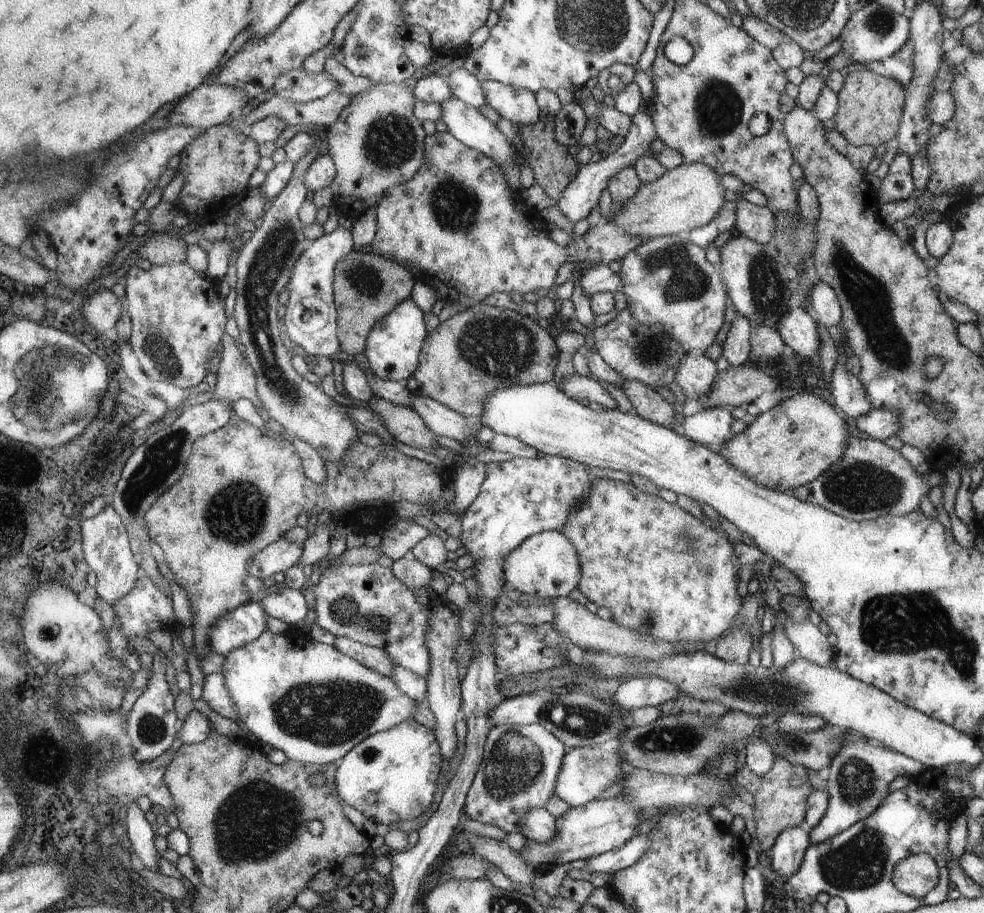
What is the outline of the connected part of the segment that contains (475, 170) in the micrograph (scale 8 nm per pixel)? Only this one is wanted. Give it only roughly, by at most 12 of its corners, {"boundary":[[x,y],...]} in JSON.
{"boundary":[[453,133],[376,204],[370,248],[467,307],[552,290],[564,262],[646,242],[612,223],[558,246]]}

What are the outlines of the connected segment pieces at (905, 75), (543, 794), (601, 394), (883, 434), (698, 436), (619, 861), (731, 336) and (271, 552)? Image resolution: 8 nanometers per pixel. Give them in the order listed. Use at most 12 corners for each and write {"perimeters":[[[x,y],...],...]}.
{"perimeters":[[[913,47],[864,66],[907,89],[914,76]],[[540,723],[492,727],[465,798],[518,833],[556,794],[565,744]],[[576,373],[560,384],[562,392],[574,400],[596,402],[616,409],[608,390],[588,376]],[[890,410],[854,418],[858,434],[884,441],[900,430]],[[731,409],[684,417],[688,440],[719,450],[733,438]],[[634,836],[586,860],[588,872],[615,874],[650,852],[650,838]],[[738,315],[722,344],[732,366],[750,361],[752,323]],[[281,537],[250,560],[248,574],[270,581],[298,565],[304,544]]]}

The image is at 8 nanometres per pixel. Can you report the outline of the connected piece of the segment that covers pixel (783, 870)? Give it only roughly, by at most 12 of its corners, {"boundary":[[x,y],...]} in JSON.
{"boundary":[[799,825],[778,835],[768,855],[788,880],[811,844]]}

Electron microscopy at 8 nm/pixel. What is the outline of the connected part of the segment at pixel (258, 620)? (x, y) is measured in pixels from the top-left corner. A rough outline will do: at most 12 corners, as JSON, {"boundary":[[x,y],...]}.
{"boundary":[[248,602],[222,616],[210,632],[224,655],[256,640],[267,614]]}

